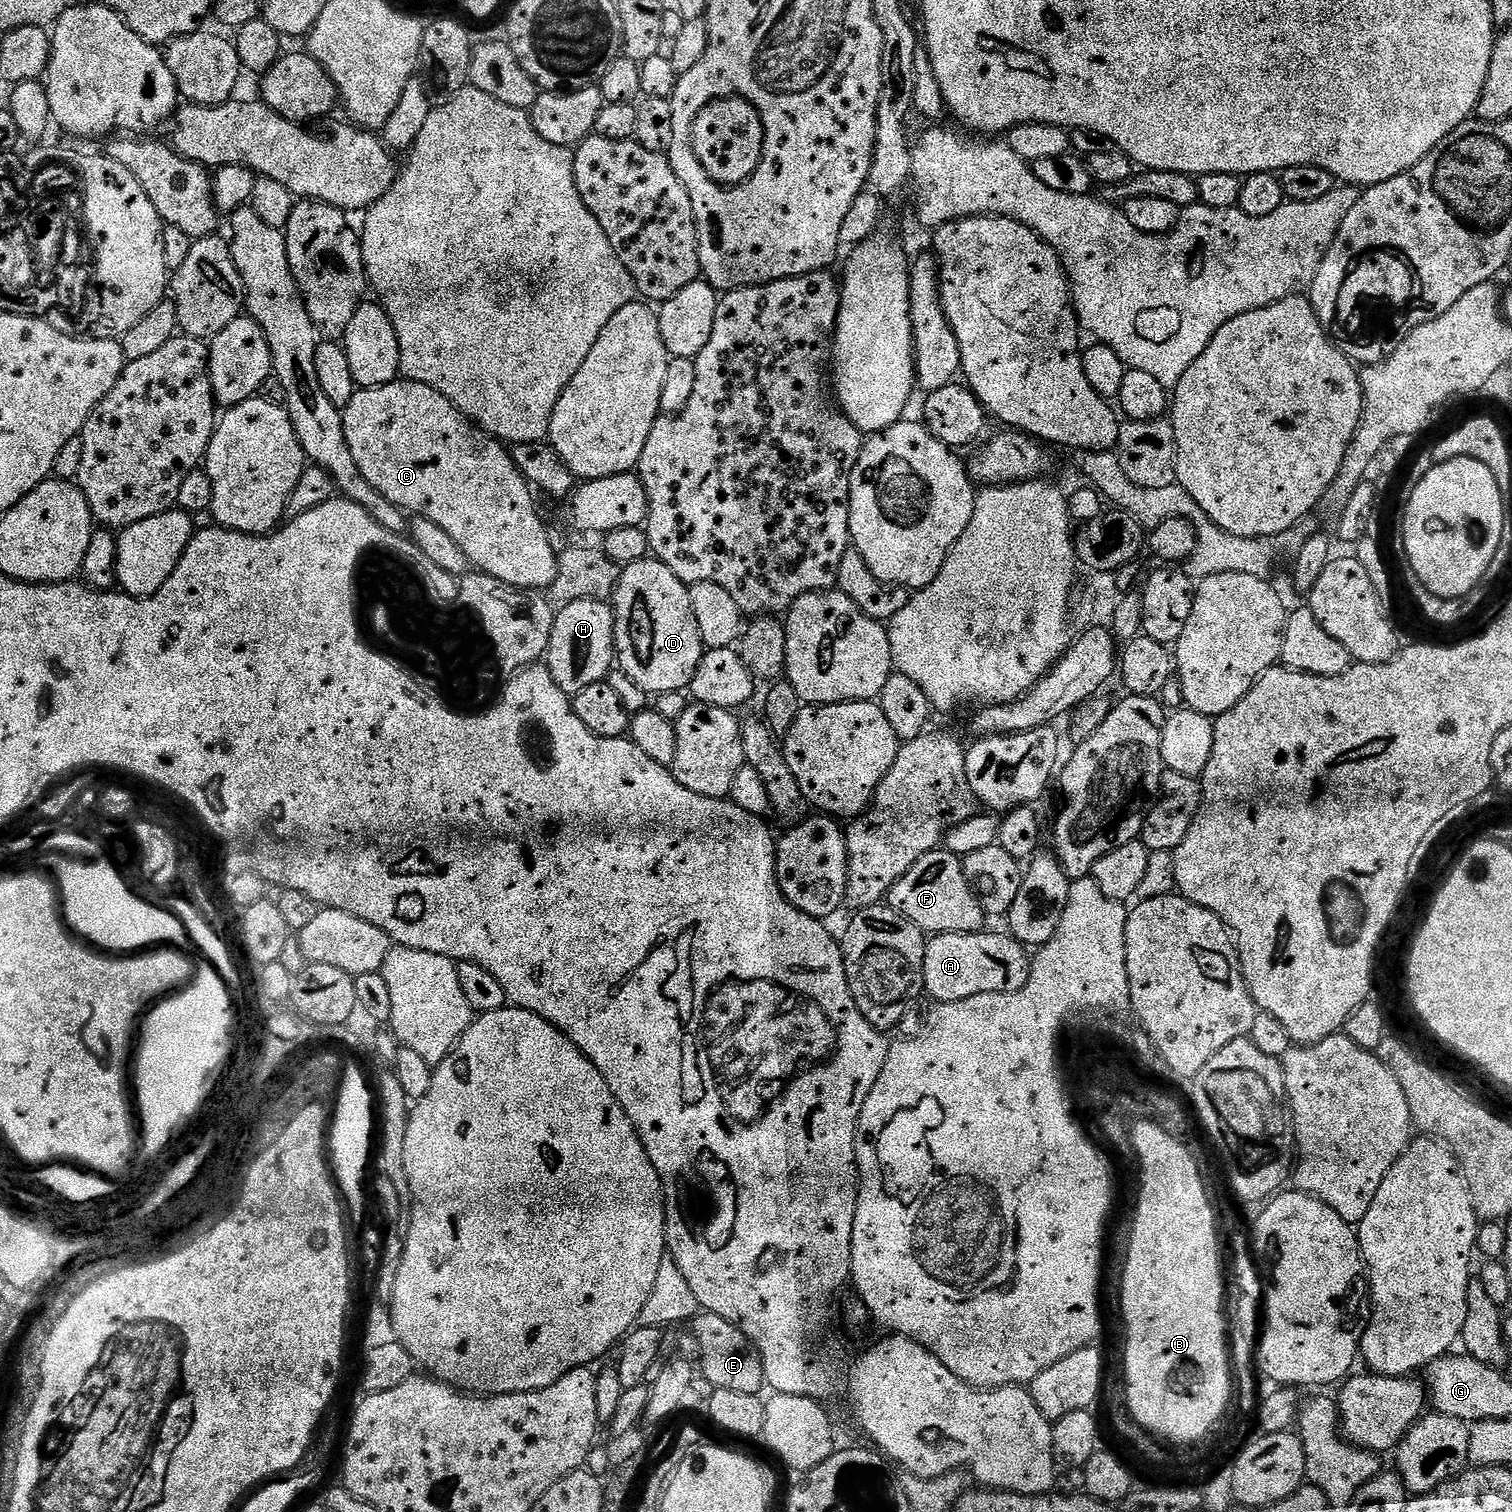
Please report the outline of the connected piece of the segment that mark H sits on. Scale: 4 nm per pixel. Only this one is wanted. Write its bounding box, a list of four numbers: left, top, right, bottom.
[546,600,617,698]

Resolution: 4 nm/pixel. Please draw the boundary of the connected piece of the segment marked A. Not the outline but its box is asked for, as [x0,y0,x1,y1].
[924,932,1030,1005]

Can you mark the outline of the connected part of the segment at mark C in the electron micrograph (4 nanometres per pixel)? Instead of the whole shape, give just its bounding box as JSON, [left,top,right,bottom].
[342,378,558,589]

